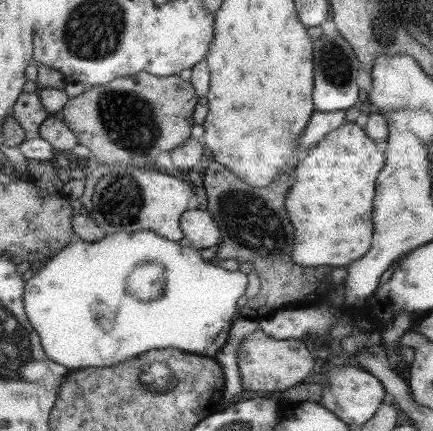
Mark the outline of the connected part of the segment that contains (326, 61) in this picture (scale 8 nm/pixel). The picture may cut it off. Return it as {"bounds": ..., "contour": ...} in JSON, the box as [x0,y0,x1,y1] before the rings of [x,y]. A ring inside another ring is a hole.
{"bounds":[312,32,359,112],"contour":[[[338,32],[332,34],[321,34],[315,41],[315,50],[312,53],[315,63],[315,92],[313,101],[316,110],[322,112],[345,111],[351,107],[358,98],[356,87],[356,76],[358,76],[359,62],[356,60],[355,52],[350,49],[348,42]]]}

